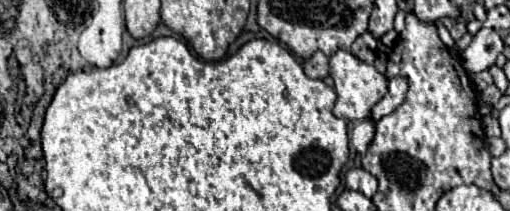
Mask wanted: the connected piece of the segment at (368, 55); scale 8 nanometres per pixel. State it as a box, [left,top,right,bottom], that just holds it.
[351,32,377,64]

